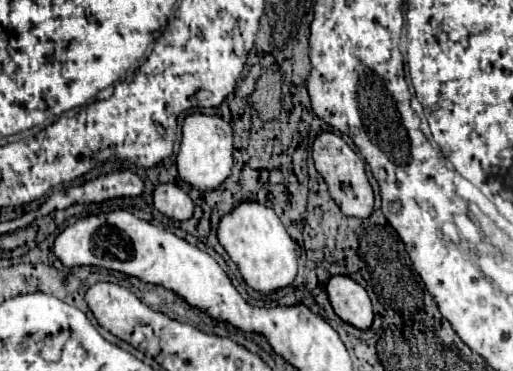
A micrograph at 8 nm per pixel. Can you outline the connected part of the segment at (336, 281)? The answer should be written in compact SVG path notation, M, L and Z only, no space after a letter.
M334 275L330 277L326 291L336 315L342 321L358 329L368 329L372 325L372 303L362 285L358 285L346 275Z

